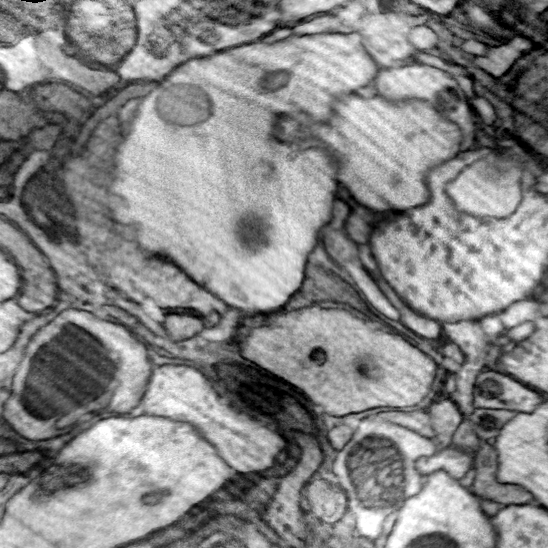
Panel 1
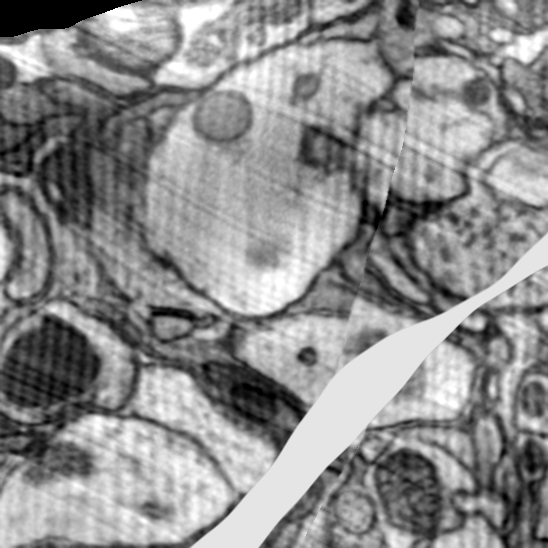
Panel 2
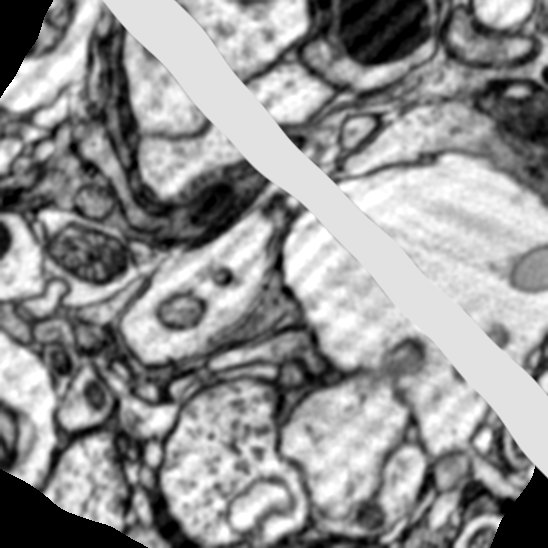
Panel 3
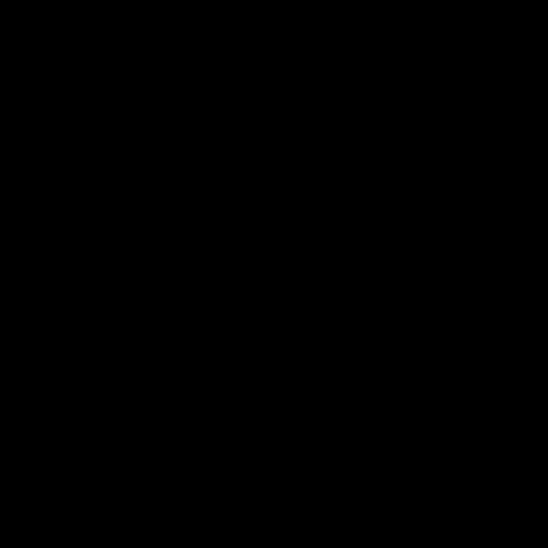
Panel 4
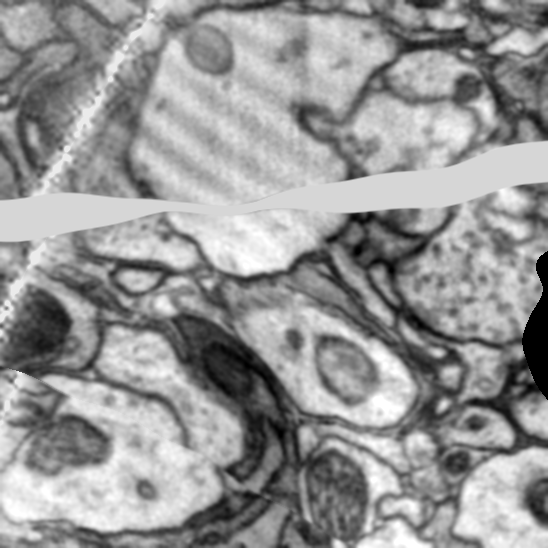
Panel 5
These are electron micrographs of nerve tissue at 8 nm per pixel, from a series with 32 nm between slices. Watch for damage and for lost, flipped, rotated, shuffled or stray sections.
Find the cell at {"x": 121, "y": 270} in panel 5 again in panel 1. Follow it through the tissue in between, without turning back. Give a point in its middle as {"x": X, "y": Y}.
{"x": 178, "y": 327}

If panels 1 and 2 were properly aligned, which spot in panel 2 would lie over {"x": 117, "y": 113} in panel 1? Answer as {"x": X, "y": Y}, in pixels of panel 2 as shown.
{"x": 146, "y": 118}

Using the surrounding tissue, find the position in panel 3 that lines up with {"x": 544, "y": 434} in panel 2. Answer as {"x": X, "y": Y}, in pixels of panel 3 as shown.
{"x": 70, "y": 386}

